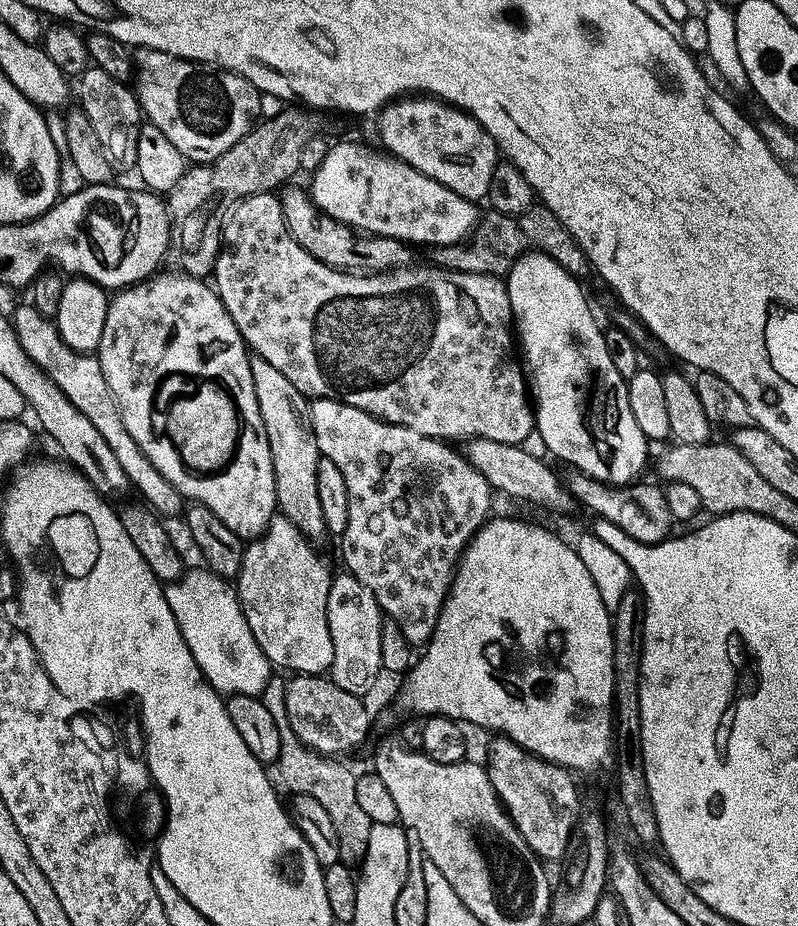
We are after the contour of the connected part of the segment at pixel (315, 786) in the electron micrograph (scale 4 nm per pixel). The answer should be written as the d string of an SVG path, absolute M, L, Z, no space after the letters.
M273 678L266 686L262 697L266 709L270 710L271 717L278 724L279 737L282 742L278 763L280 776L284 779L284 784L289 788L292 796L314 798L330 813L330 818L334 822L334 830L338 833L340 863L349 866L363 865L366 850L370 850L370 830L373 822L361 809L355 793L357 773L352 773L339 759L318 755L300 741L298 734L294 734L294 730L290 726L290 714L286 714L287 689L288 685L283 679L280 681L280 678Z

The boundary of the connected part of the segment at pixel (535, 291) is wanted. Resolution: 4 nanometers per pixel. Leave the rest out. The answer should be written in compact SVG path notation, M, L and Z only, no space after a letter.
M529 252L521 257L513 265L512 270L506 277L508 293L510 294L510 306L514 317L514 328L518 333L518 344L522 349L522 367L526 373L528 387L531 395L534 397L534 408L536 413L536 432L538 436L544 439L544 444L560 460L565 460L569 469L577 472L583 472L590 479L609 485L613 488L623 488L637 483L644 472L644 467L648 464L648 448L650 441L646 434L642 434L638 421L634 419L634 414L630 411L630 394L628 393L628 381L618 374L614 361L610 358L610 350L606 350L606 338L604 337L605 329L600 328L591 313L592 300L590 296L584 293L585 286L579 279L569 274L566 269L554 260L541 252Z

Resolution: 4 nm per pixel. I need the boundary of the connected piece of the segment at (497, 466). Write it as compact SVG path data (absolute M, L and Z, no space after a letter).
M469 440L466 444L468 460L486 478L493 493L500 494L502 492L516 500L522 500L558 514L568 514L574 508L577 509L578 503L573 495L569 493L563 479L560 476L558 478L540 459L536 458L528 450L521 445L490 442L489 440Z

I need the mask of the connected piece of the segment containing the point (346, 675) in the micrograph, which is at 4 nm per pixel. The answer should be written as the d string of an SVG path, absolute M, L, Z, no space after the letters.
M351 574L337 575L332 582L330 602L326 606L326 618L330 622L330 638L334 644L334 662L330 678L346 694L367 697L367 692L384 672L382 662L382 632L386 621L378 598L358 582Z

